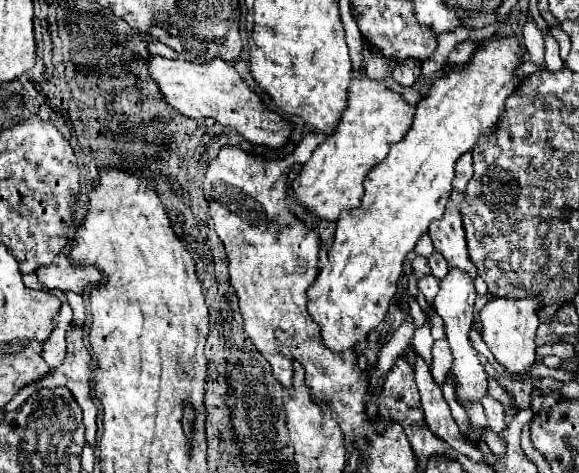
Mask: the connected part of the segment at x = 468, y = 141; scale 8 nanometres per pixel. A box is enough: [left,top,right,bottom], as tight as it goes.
[309,34,525,352]

